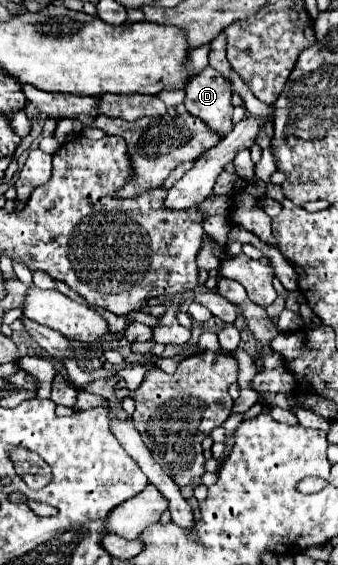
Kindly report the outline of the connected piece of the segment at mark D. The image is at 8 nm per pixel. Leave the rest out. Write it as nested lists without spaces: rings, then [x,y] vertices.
[[[211,66],[189,80],[183,104],[187,112],[207,122],[220,136],[232,130],[231,86]]]

